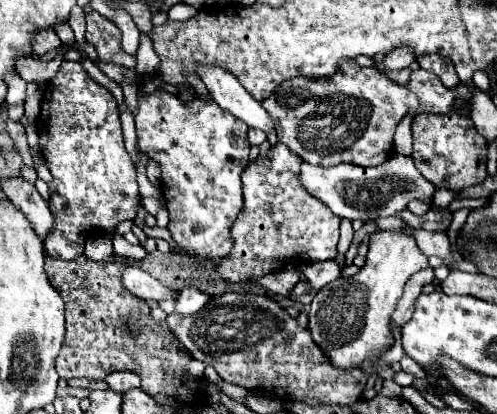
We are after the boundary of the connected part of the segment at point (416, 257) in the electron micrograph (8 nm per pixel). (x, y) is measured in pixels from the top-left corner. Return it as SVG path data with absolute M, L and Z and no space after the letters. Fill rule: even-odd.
M379 231L369 241L363 269L353 277L339 277L325 285L311 301L309 331L319 349L339 371L359 367L371 355L379 355L393 345L391 315L403 297L407 279L419 269L429 267L427 257L411 237L401 231Z

